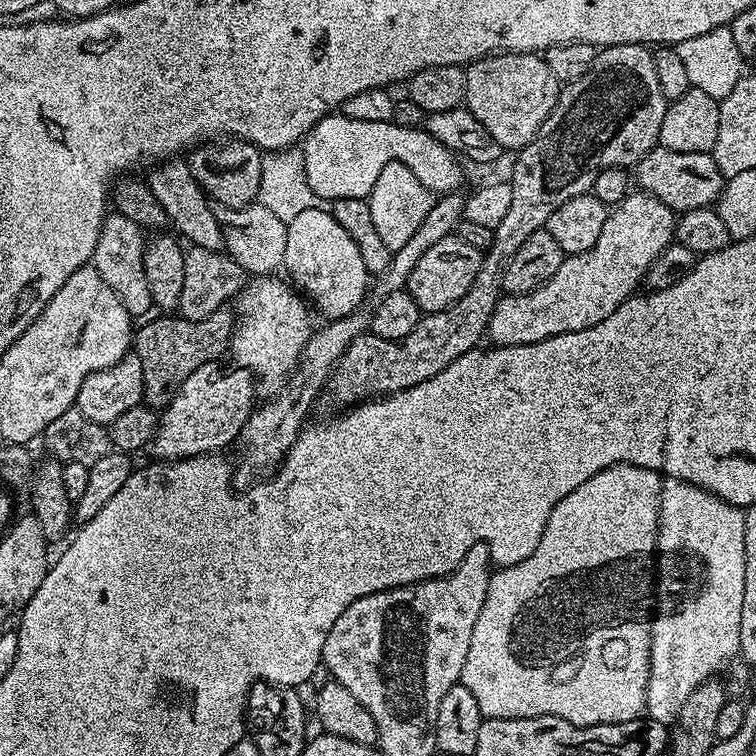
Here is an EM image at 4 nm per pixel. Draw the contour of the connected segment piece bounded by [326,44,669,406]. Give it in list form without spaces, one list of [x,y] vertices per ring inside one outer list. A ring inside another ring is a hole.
[[[615,44],[597,51],[594,66],[590,66],[590,70],[582,74],[582,78],[561,87],[560,97],[556,100],[550,118],[542,122],[536,137],[515,153],[516,161],[512,164],[510,177],[510,207],[502,217],[502,222],[498,222],[498,226],[492,230],[494,242],[481,255],[480,269],[474,282],[470,282],[470,290],[466,290],[466,294],[462,294],[462,298],[458,298],[458,302],[454,302],[446,310],[421,315],[418,326],[414,326],[414,330],[410,330],[406,338],[378,338],[371,330],[354,338],[354,342],[346,346],[342,358],[332,367],[326,385],[326,396],[336,404],[344,404],[340,406],[355,406],[376,397],[402,392],[410,386],[418,386],[418,382],[434,378],[434,374],[442,374],[442,370],[446,370],[450,362],[477,347],[485,339],[494,306],[504,292],[504,275],[506,270],[510,270],[510,262],[514,259],[514,254],[518,254],[522,242],[526,242],[530,234],[541,231],[547,225],[550,214],[558,210],[558,206],[570,202],[570,198],[575,196],[591,193],[594,178],[598,178],[602,170],[631,169],[639,164],[651,148],[659,145],[662,118],[668,105],[669,101],[665,100],[658,86],[656,57],[651,47],[642,44]]]

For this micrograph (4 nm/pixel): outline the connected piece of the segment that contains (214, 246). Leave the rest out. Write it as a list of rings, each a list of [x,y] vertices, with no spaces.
[[[169,158],[157,163],[149,172],[152,173],[146,176],[146,183],[150,190],[154,190],[154,198],[158,198],[162,210],[166,210],[169,225],[173,229],[176,227],[175,231],[185,241],[188,239],[189,245],[215,252],[221,251],[224,248],[224,230],[216,220],[216,208],[213,201],[204,195],[204,189],[194,178],[187,159]]]

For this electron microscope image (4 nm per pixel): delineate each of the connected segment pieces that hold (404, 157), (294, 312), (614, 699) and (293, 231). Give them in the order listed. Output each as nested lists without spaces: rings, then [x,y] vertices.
[[[329,114],[321,118],[312,127],[302,142],[302,154],[306,162],[306,176],[314,194],[320,196],[321,201],[331,202],[338,198],[367,198],[374,190],[374,182],[378,182],[378,174],[390,162],[402,162],[434,194],[454,192],[461,187],[464,172],[460,169],[461,161],[438,138],[430,138],[423,127],[407,128],[386,122],[362,122],[362,118],[350,118],[343,114]]]
[[[267,274],[249,279],[234,300],[236,313],[230,356],[239,367],[252,373],[259,395],[264,398],[275,396],[296,371],[302,350],[314,331],[313,313],[305,297],[287,279],[278,277]]]
[[[615,464],[594,474],[594,478],[586,478],[578,490],[570,490],[570,494],[554,506],[544,527],[542,542],[538,542],[538,550],[534,550],[526,562],[518,562],[509,568],[497,567],[493,571],[488,579],[486,602],[482,602],[478,622],[474,622],[474,634],[470,638],[466,666],[462,666],[460,683],[474,694],[480,715],[484,718],[553,716],[579,728],[645,718],[675,721],[692,691],[713,679],[714,674],[720,674],[716,672],[722,671],[732,659],[737,659],[745,586],[746,530],[741,509],[685,480],[675,480],[662,472],[633,464]]]
[[[324,206],[302,210],[298,218],[287,221],[286,254],[282,268],[283,271],[288,271],[287,279],[311,301],[314,308],[316,303],[315,311],[320,311],[328,320],[344,318],[357,311],[363,305],[360,303],[363,302],[364,295],[370,292],[370,274],[366,270],[366,265],[362,263],[362,254],[358,254],[358,246],[354,246],[354,238],[350,238],[350,234],[346,234],[342,226],[338,226],[331,211]]]

